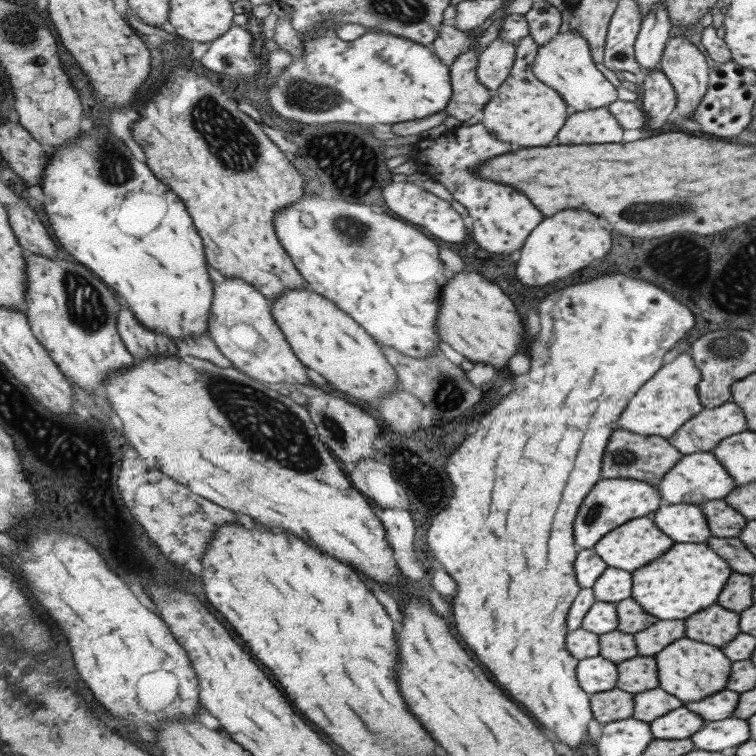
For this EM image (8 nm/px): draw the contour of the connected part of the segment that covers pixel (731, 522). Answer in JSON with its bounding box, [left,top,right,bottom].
[699,499,747,537]

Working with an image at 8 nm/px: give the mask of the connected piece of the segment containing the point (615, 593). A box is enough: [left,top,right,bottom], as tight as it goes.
[592,567,631,603]

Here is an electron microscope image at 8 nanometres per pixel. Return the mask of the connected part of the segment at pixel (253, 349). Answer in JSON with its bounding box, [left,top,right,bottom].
[207,277,314,387]

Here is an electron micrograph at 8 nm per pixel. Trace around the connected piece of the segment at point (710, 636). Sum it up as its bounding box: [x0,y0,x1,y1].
[685,606,739,648]

